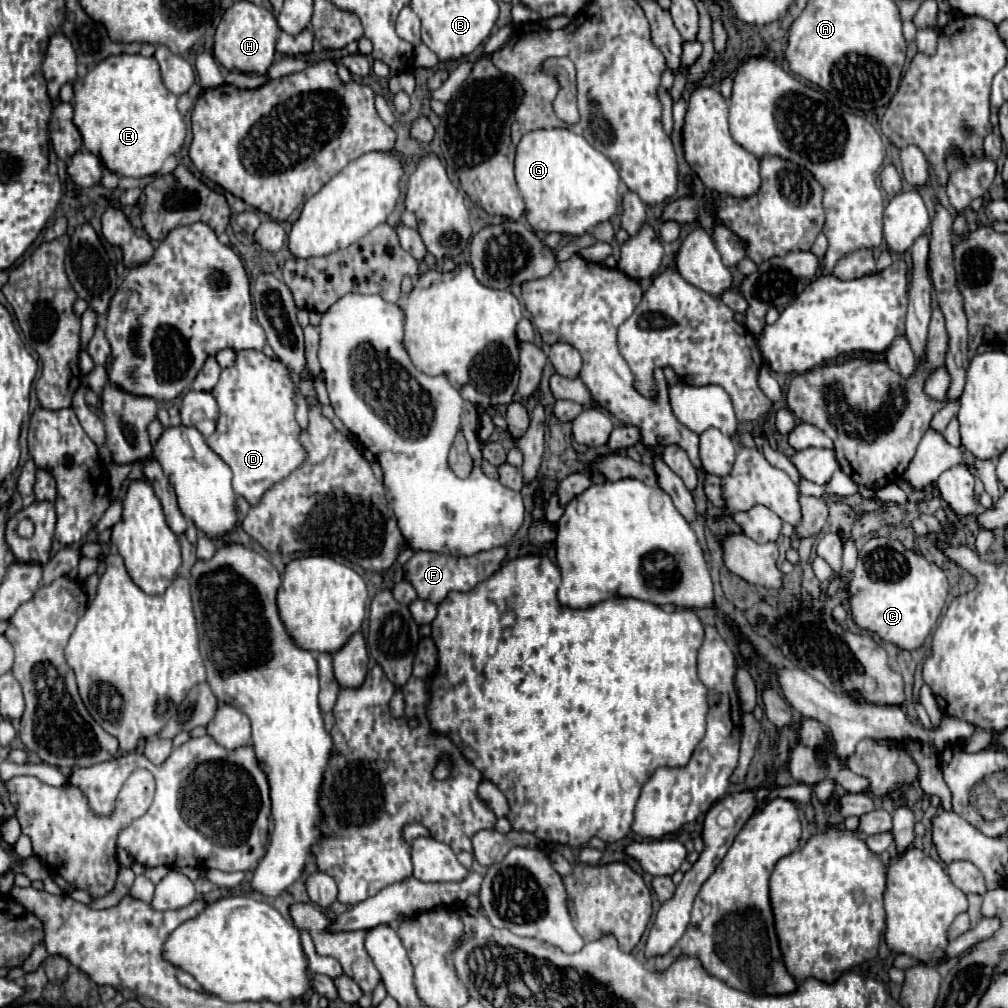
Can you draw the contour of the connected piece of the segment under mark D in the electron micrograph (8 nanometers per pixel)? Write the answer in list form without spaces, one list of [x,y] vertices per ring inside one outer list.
[[[240,350],[234,366],[224,368],[218,384],[212,388],[212,396],[218,402],[218,424],[216,432],[206,438],[206,444],[232,468],[234,492],[252,506],[276,482],[300,468],[306,458],[300,442],[302,430],[294,416],[294,394],[296,386],[284,362],[254,350]]]

